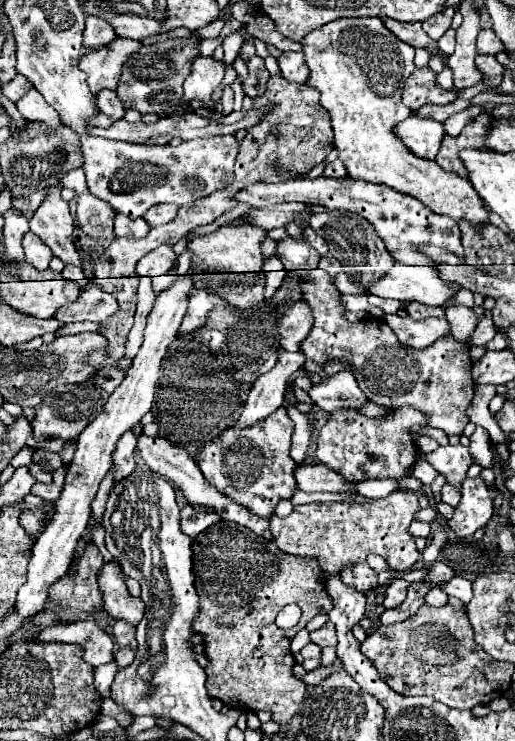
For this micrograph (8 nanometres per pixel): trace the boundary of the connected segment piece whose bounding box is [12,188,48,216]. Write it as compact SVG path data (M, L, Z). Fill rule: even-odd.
M44 188L44 190L36 190L36 192L32 192L30 196L12 196L12 208L16 208L16 210L20 210L22 214L26 214L26 216L30 216L38 206L40 206L40 202L44 202L44 198L46 198L48 194L48 190Z

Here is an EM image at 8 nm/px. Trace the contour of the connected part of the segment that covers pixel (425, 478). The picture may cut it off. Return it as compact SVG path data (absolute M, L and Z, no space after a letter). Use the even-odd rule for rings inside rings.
M424 461L416 463L407 475L419 479L424 485L430 486L440 474L427 461Z

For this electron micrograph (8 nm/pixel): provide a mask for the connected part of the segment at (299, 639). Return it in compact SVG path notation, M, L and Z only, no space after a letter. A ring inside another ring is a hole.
M306 628L298 630L298 634L292 638L292 652L298 654L298 652L308 644L308 642L310 642L310 632L308 632Z

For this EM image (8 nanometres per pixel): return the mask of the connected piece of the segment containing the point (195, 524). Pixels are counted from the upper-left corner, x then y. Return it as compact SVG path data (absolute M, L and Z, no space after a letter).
M190 504L180 508L180 526L182 526L184 534L188 534L188 538L196 538L202 530L216 524L218 520L220 518L216 518L216 516L196 516L196 510Z

